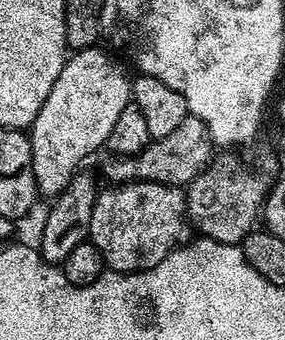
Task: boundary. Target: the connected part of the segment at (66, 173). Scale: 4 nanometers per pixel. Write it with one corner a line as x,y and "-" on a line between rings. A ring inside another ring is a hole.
101,46
75,50
61,68
60,75
52,85
44,106
37,112
36,119
28,130
30,146
32,147
32,171
36,179
37,189
41,196
53,198
62,193
64,187
71,182
74,174
81,168
80,163
96,149
105,146
112,126
124,107
131,104
131,78
114,62
112,56
101,50

